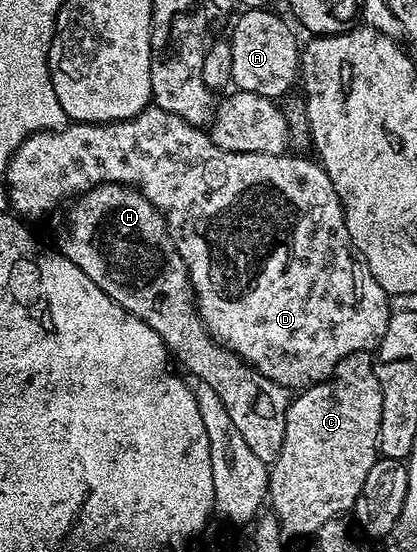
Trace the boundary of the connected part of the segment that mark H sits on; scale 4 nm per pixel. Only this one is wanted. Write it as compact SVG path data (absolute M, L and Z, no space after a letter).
M101 184L92 190L74 197L65 205L66 217L55 234L53 243L57 251L63 252L112 302L116 302L124 310L128 310L136 318L140 318L166 343L167 353L174 356L191 372L194 380L203 380L220 394L220 402L224 402L224 410L228 410L228 418L240 430L244 442L268 466L274 463L274 459L282 452L284 442L284 430L286 429L286 412L290 409L292 399L291 389L285 388L283 384L272 382L264 374L260 374L255 368L251 368L246 361L241 360L236 353L222 347L210 331L202 323L196 305L192 299L190 287L190 272L186 269L186 263L178 252L178 245L173 236L170 235L170 228L166 225L166 217L150 199L132 188L128 184Z

